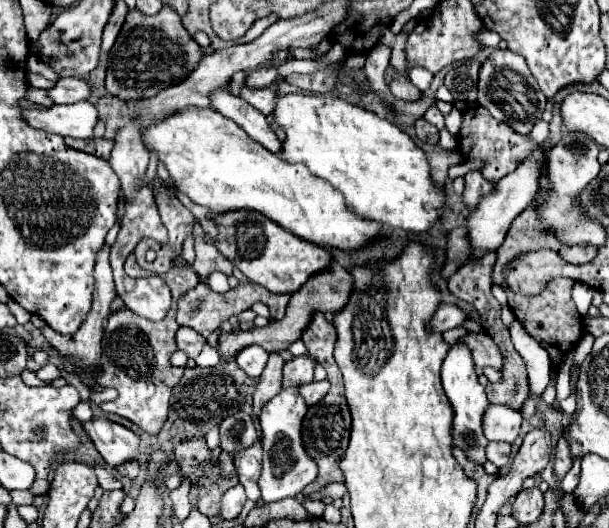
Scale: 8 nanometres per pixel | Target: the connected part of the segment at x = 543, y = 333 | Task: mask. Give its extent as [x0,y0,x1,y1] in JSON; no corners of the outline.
[508,278,582,368]

